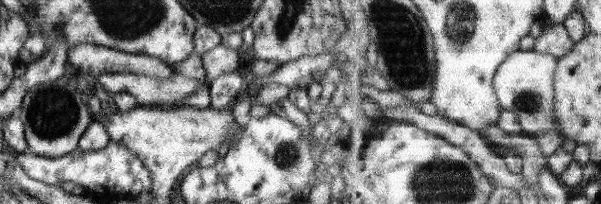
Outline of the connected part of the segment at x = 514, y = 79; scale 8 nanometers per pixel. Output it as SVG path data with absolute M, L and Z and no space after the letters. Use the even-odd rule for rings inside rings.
M535 48L515 52L500 67L495 78L495 85L506 109L516 111L527 134L536 136L542 130L559 130L558 118L555 115L557 101L556 73L560 57Z

